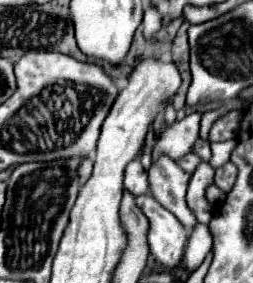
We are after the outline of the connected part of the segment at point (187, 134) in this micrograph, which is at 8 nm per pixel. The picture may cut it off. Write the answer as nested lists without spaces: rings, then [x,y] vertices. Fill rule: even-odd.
[[[192,112],[188,114],[184,120],[174,122],[168,130],[164,130],[154,146],[152,158],[158,158],[160,154],[170,156],[172,160],[182,158],[184,154],[190,152],[192,144],[198,138],[198,130],[200,130],[200,112]]]

